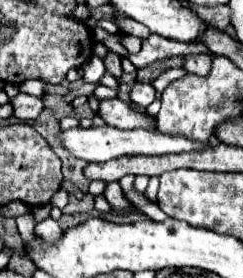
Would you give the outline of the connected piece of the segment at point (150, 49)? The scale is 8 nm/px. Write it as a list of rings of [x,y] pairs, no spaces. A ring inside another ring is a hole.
[[[150,35],[148,39],[144,39],[140,53],[136,55],[124,55],[136,69],[142,69],[146,65],[152,65],[158,59],[166,59],[172,55],[192,55],[208,53],[212,57],[212,53],[202,43],[174,43],[172,39],[164,39],[158,35]]]

